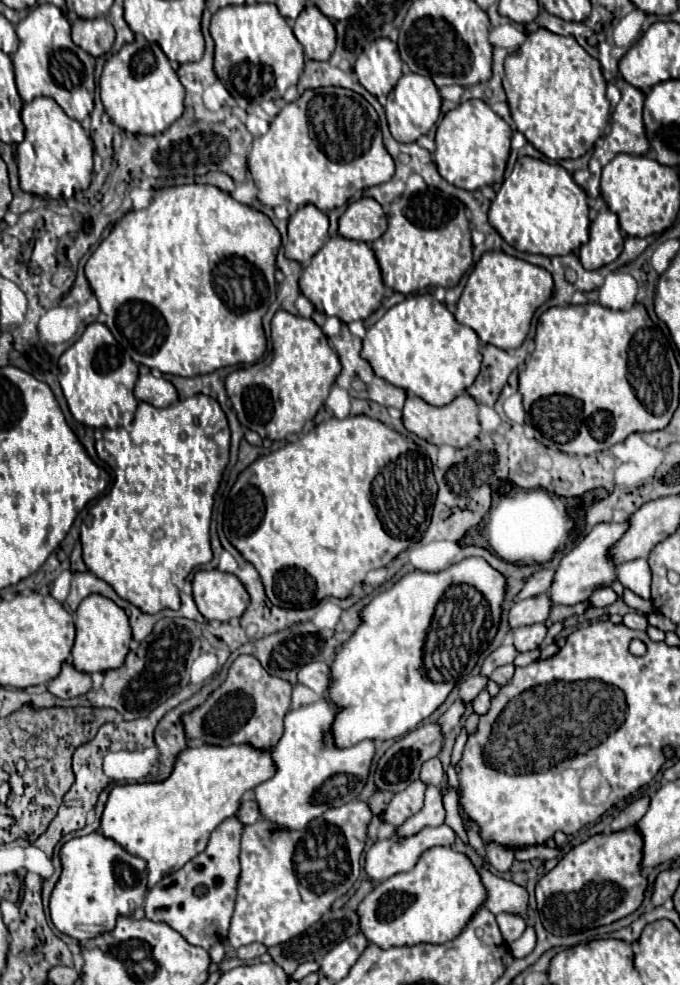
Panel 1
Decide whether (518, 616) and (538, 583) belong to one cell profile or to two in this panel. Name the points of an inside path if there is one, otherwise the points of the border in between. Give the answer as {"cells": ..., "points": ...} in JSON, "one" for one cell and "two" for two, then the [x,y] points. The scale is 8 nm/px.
{"cells":"two","points":[[516,601],[519,601],[520,599],[527,599],[531,596],[538,596],[539,594],[548,593]]}

